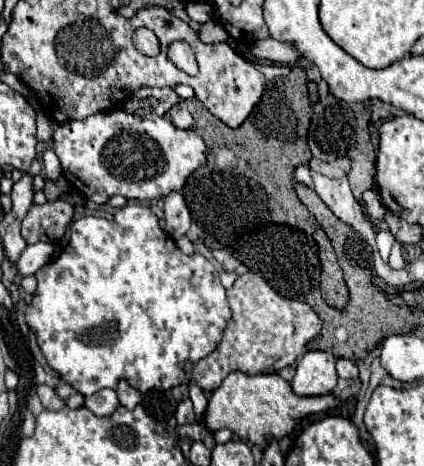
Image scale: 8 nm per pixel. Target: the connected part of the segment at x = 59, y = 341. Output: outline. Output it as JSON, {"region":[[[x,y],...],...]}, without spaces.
{"region":[[[135,203],[121,207],[111,221],[103,219],[103,217],[81,217],[81,219],[73,221],[69,245],[59,253],[59,257],[55,261],[43,265],[35,273],[35,277],[37,277],[37,291],[33,295],[33,301],[25,309],[25,321],[35,331],[37,343],[39,343],[47,363],[71,387],[75,387],[85,397],[97,393],[103,387],[115,389],[121,379],[125,379],[131,387],[135,387],[141,393],[151,391],[151,389],[171,389],[175,385],[181,385],[187,379],[187,373],[183,371],[183,361],[189,359],[189,361],[197,363],[197,359],[209,355],[209,351],[213,351],[213,347],[217,347],[217,339],[221,339],[221,331],[225,331],[227,321],[229,321],[229,307],[227,307],[227,299],[225,299],[225,289],[219,283],[217,269],[203,255],[195,253],[189,257],[189,255],[181,253],[181,249],[175,245],[175,241],[161,229],[157,215],[149,207],[141,207]]]}

